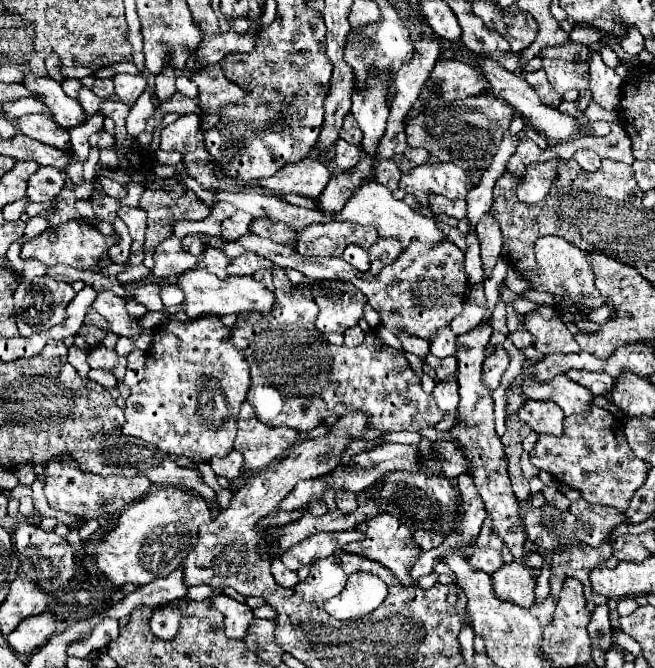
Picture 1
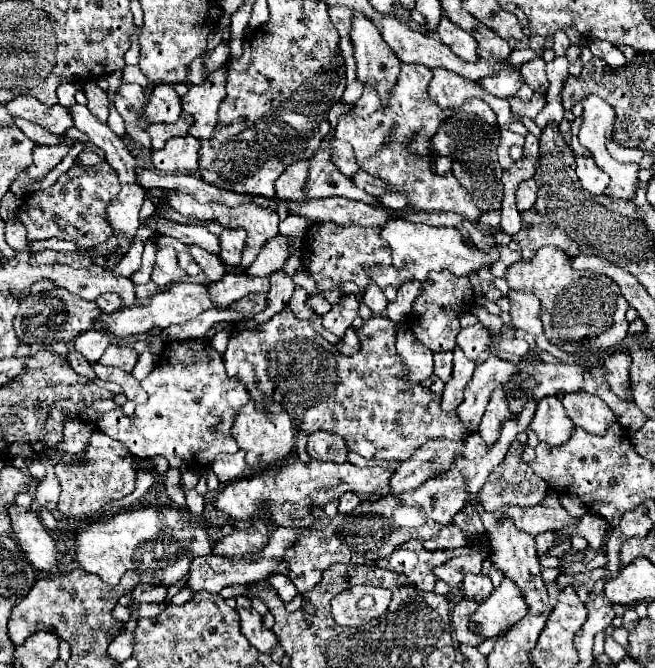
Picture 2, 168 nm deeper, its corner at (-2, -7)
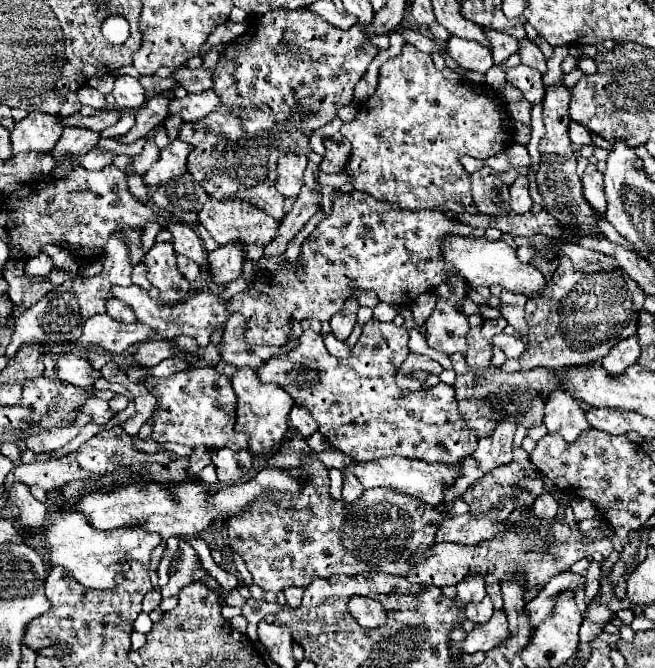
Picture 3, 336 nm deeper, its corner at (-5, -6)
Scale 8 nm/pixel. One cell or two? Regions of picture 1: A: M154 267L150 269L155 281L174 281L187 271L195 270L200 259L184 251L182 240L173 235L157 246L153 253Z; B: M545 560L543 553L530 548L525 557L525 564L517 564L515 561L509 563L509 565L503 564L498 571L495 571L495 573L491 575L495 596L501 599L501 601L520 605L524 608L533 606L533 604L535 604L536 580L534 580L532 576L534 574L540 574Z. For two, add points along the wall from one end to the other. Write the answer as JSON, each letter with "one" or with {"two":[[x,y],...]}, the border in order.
{"A":"one","B":"one"}

